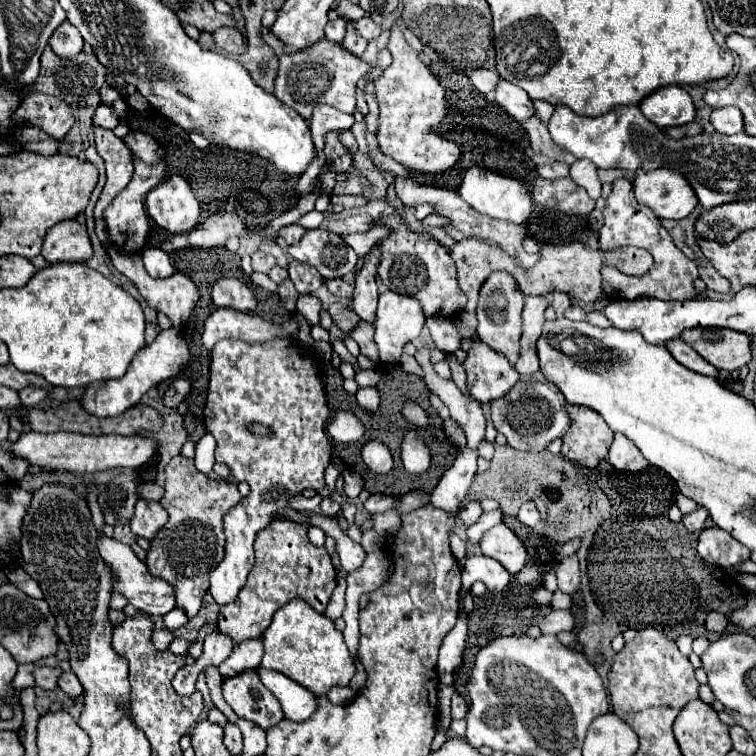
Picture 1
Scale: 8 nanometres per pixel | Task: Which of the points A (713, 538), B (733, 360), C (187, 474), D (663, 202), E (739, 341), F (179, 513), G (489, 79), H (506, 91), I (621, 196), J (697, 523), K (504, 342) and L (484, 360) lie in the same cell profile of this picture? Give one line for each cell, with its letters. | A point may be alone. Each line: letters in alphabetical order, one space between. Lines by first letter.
A
B E
C F
D
G
H
I
J
K
L

